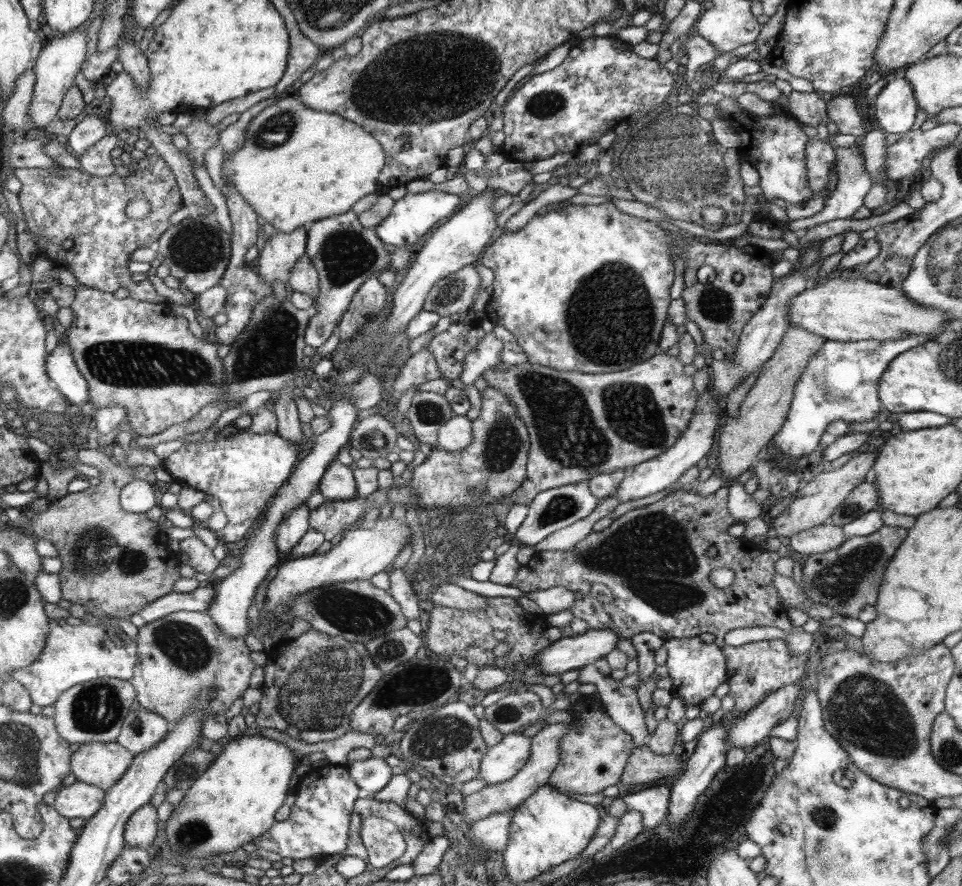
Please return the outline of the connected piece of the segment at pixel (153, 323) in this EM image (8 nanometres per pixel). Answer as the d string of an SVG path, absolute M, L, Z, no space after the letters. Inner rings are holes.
M76 285L74 287L76 297L71 305L73 310L73 319L70 328L65 332L65 336L70 344L70 350L74 354L76 366L82 372L82 376L86 378L89 383L90 400L97 406L104 407L104 405L122 405L126 408L126 417L123 427L128 429L134 436L154 437L162 432L170 429L170 426L188 422L190 418L200 412L200 409L206 408L206 405L222 399L222 385L226 381L224 376L224 362L217 354L218 345L211 343L208 339L197 338L186 328L186 320L180 316L174 316L168 312L160 312L160 305L151 302L142 302L141 299L133 299L132 297L116 298L114 293L96 290L94 287L87 287L84 285Z

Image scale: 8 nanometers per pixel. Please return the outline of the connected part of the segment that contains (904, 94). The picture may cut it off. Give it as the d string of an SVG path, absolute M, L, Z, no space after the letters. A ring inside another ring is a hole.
M895 77L872 103L876 125L886 133L904 134L912 128L918 104L907 78Z

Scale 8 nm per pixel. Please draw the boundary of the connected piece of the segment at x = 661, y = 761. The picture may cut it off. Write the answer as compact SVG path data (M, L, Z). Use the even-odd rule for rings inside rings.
M635 746L626 762L621 782L627 787L634 784L658 785L668 780L676 780L684 772L680 750L662 755L652 752L648 746Z

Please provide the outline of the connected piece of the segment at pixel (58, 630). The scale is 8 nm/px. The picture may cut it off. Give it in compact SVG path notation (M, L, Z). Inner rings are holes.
M62 618L48 620L50 630L46 646L34 664L16 671L10 671L10 679L20 682L30 694L34 704L39 707L51 706L56 699L76 684L96 680L96 678L132 679L132 670L137 666L140 656L136 656L136 644L130 640L120 627L106 624L102 619L94 626L82 623L70 626Z

